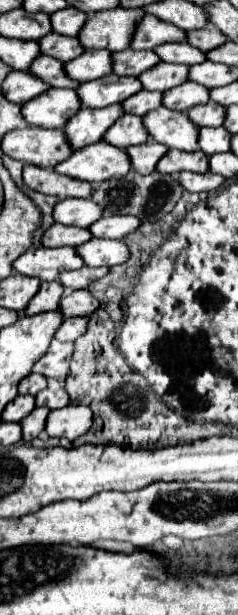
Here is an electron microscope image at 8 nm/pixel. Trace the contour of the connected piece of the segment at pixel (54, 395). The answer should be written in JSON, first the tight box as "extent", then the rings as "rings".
{"extent":[36,388,68,410],"rings":[[[44,388],[42,392],[36,394],[36,406],[46,406],[50,410],[54,408],[64,408],[68,404],[68,394],[64,390],[50,390],[50,388]]]}

